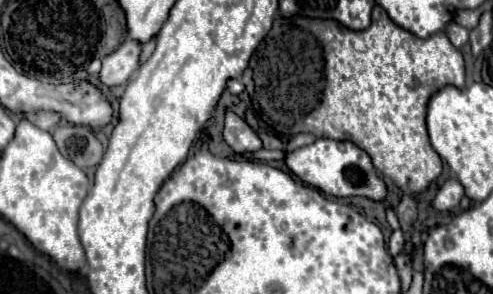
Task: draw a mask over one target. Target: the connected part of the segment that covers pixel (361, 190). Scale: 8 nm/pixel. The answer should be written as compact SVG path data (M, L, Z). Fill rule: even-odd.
M318 138L310 146L302 146L298 150L286 152L284 164L306 184L322 190L324 194L332 194L338 198L346 196L366 196L372 200L382 200L386 196L386 184L376 174L368 154L360 150L352 142L338 142L330 138Z

